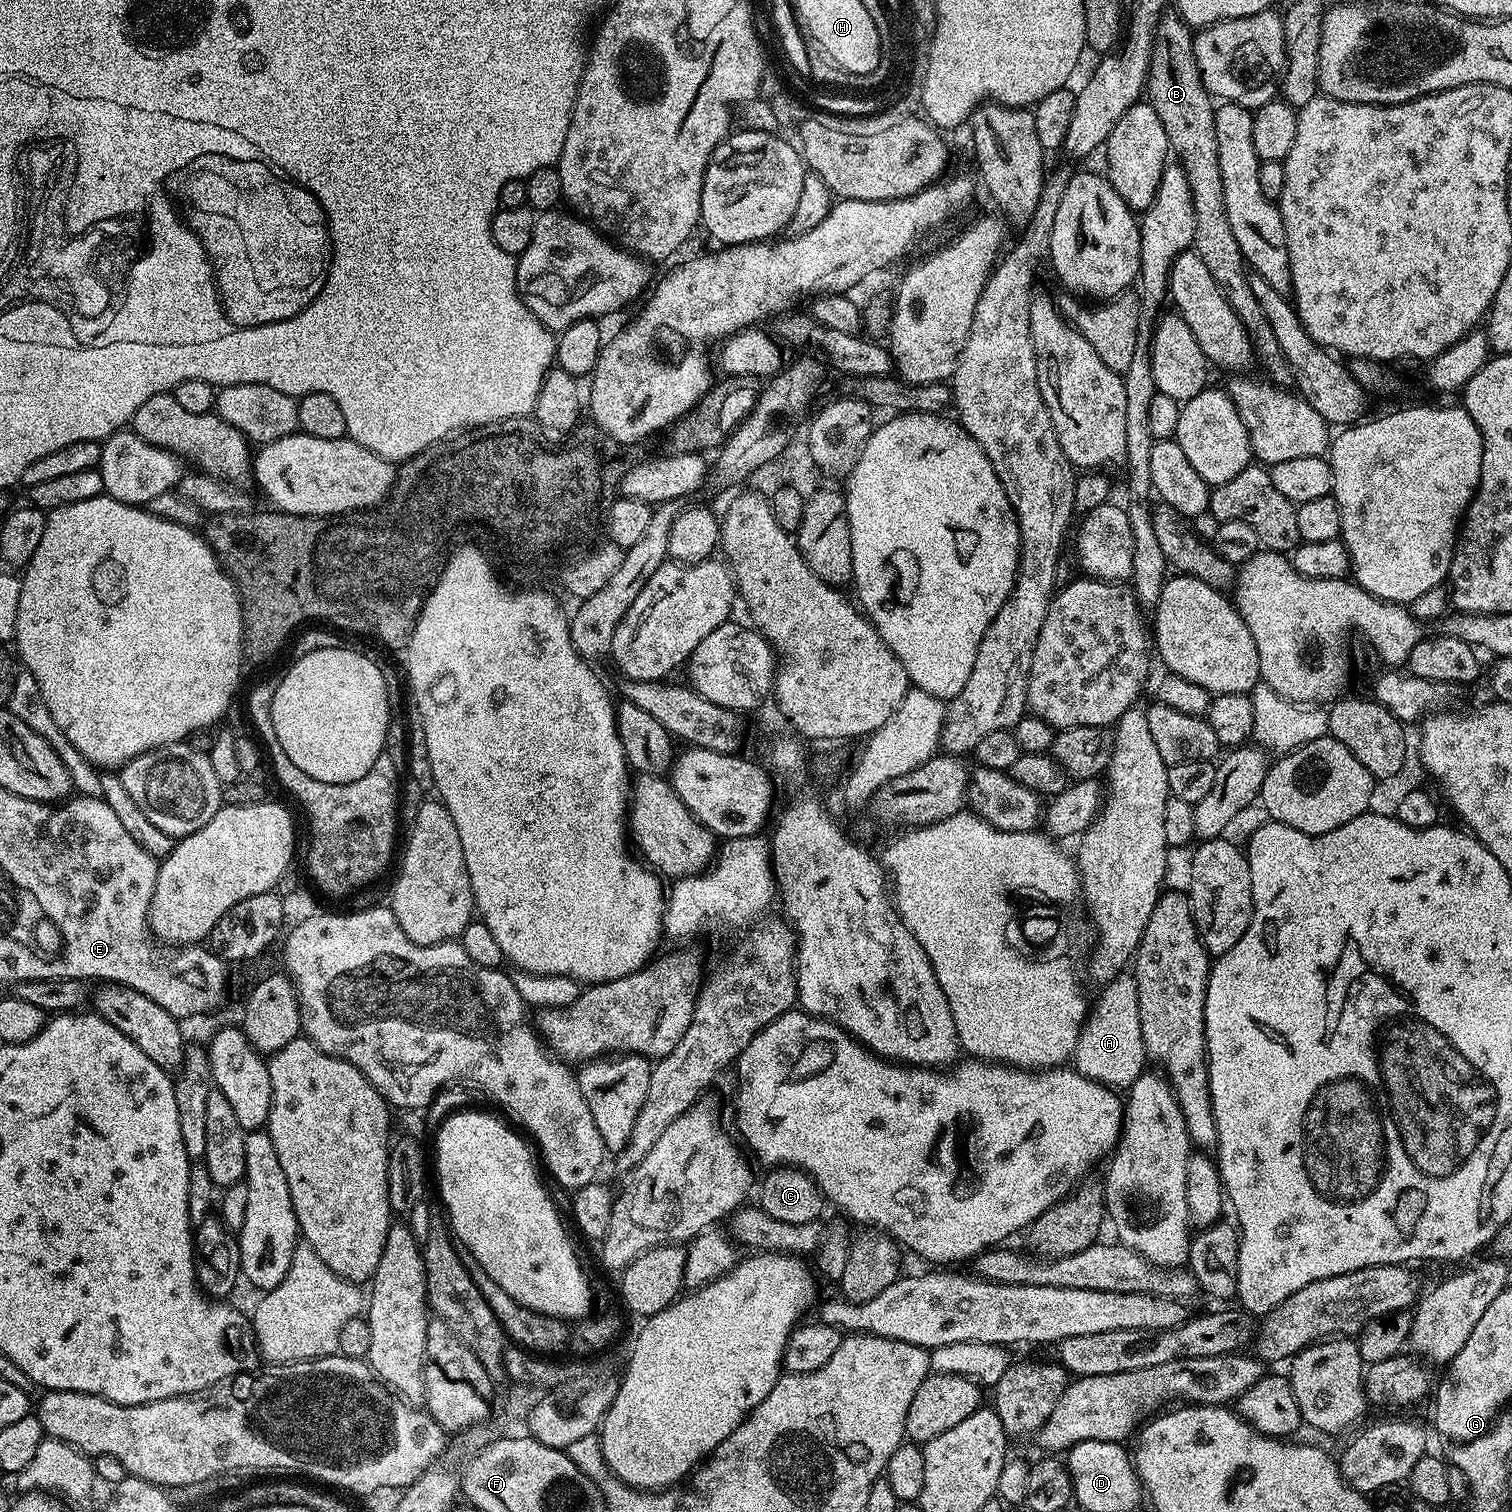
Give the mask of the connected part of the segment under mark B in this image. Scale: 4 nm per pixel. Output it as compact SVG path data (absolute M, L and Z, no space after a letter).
M1161 15L1160 19L1156 21L1156 36L1152 39L1152 61L1148 71L1146 100L1147 103L1154 106L1154 110L1158 110L1158 118L1162 118L1162 126L1166 126L1169 149L1175 155L1176 152L1180 155L1179 163L1182 165L1184 173L1188 175L1194 202L1194 238L1192 239L1194 250L1200 255L1202 262L1206 262L1206 270L1210 270L1214 282L1224 291L1224 297L1228 299L1228 305L1232 307L1234 314L1238 314L1248 335L1248 341L1252 343L1255 359L1260 359L1261 366L1268 371L1267 379L1273 385L1288 390L1288 387L1291 389L1294 384L1292 367L1284 357L1282 346L1278 346L1278 338L1274 338L1274 326L1270 326L1270 318L1266 318L1266 310L1262 310L1258 298L1254 298L1254 290L1248 281L1249 273L1246 271L1244 255L1238 242L1234 242L1234 230L1230 230L1230 218L1226 218L1222 174L1218 170L1218 138L1214 130L1214 118L1216 117L1214 100L1209 96L1206 86L1202 82L1198 62L1192 53L1193 33L1179 15L1168 15Z

